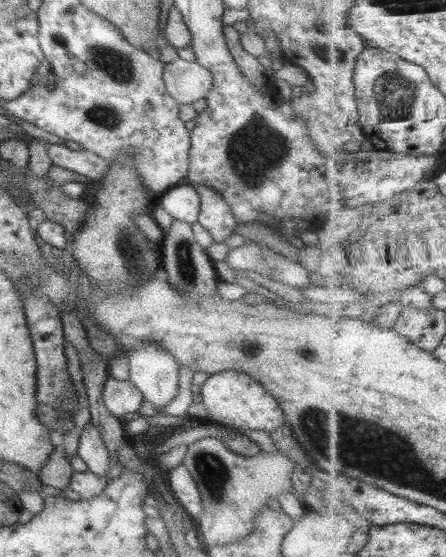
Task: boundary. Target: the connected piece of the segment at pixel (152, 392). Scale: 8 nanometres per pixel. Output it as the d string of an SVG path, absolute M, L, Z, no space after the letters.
M144 342L128 353L128 381L155 409L164 408L178 394L179 367L174 358L156 342Z

